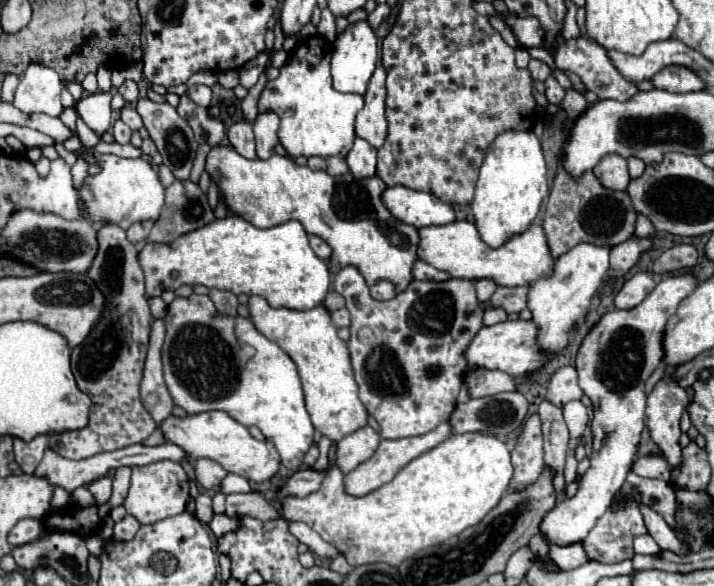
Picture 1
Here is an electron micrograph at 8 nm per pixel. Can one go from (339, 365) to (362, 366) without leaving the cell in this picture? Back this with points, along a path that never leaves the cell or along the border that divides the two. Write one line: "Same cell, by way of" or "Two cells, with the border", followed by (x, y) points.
Two cells, with the border (348, 342), (354, 378), (358, 385), (359, 399), (365, 405), (368, 416)

